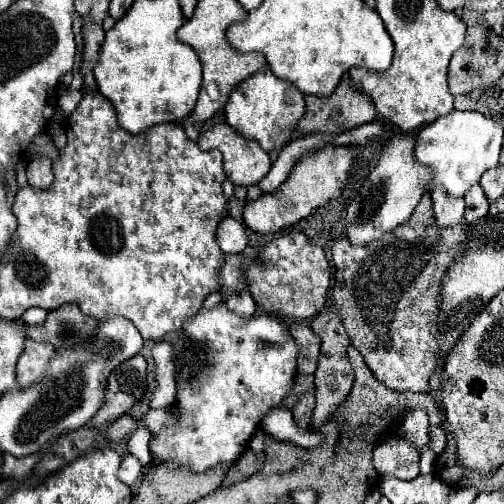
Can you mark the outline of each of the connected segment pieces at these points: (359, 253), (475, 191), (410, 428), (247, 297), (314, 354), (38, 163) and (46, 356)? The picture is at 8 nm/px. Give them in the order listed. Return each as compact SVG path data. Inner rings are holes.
M428 193L422 195L420 203L416 205L416 211L412 211L410 219L388 231L382 239L378 239L376 243L368 243L368 245L352 245L348 241L348 237L342 237L340 241L334 243L332 247L332 261L334 261L334 267L336 267L336 273L334 273L334 287L332 287L332 307L336 309L338 317L342 319L342 325L350 337L350 343L362 353L362 357L366 359L366 365L372 369L372 373L376 375L378 381L382 381L388 389L394 389L394 391L420 391L420 393L426 393L428 391L428 377L432 375L432 371L439 367L440 362L440 334L437 332L439 330L438 325L438 307L440 307L440 297L438 297L438 287L450 267L450 263L460 255L462 251L462 243L466 241L466 233L464 233L464 225L456 225L456 227L438 227L432 219L432 199Z
M474 185L466 195L464 195L464 201L466 201L466 211L464 211L464 217L468 223L474 223L482 217L488 215L488 199L484 197L484 191L480 185Z
M410 411L402 423L406 431L406 441L410 441L416 451L422 451L428 445L428 415L426 411Z
M242 289L240 293L230 295L230 297L224 301L224 305L226 305L230 311L234 311L234 313L238 313L238 315L242 315L242 317L250 317L250 315L256 311L256 303L254 303L254 299L252 299L252 295L250 295L248 289Z
M292 323L290 335L298 343L298 375L312 375L316 371L320 339L308 325L302 323Z
M36 157L30 161L28 169L28 183L36 189L48 189L52 185L52 161L48 157Z
M26 339L24 351L16 363L16 379L20 383L20 389L30 387L44 377L54 353L56 351L50 343L38 343L38 341Z

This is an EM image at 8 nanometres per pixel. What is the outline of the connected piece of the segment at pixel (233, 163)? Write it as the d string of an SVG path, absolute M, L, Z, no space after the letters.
M228 123L206 129L198 139L200 149L220 149L224 155L226 177L234 185L256 185L270 171L270 155L254 141L244 139Z

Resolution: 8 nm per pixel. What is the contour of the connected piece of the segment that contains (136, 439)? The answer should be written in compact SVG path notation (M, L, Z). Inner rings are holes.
M138 427L138 429L130 435L130 439L128 439L128 451L130 451L142 465L148 463L148 459L152 459L152 457L150 457L150 449L148 449L150 437L152 437L152 433L150 433L148 427Z

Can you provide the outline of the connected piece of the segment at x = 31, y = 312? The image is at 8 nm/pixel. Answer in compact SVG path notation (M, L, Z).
M28 309L28 311L24 311L24 315L20 315L20 319L24 321L24 323L30 323L30 325L36 325L36 323L42 323L44 319L46 319L46 311L44 309Z

